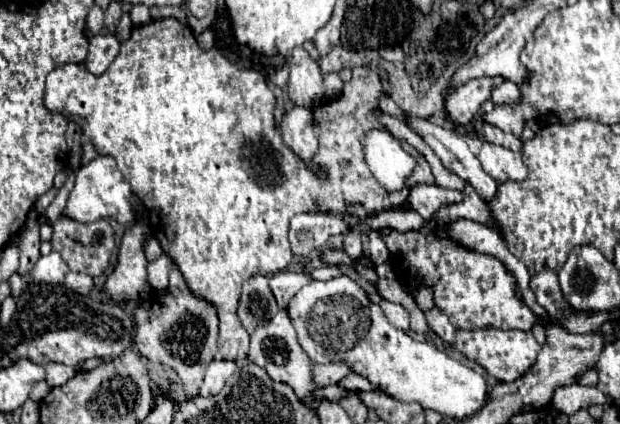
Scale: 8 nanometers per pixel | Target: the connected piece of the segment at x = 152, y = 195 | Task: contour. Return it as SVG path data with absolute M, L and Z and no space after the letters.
M161 18L133 28L131 38L121 44L121 52L101 76L93 76L83 64L55 68L47 76L45 106L51 112L61 112L69 120L81 124L83 132L95 144L95 150L115 158L121 174L149 212L151 234L159 240L165 254L179 266L189 290L217 308L221 322L219 360L241 362L247 358L249 348L249 332L237 316L241 286L251 274L273 276L291 262L293 254L287 230L289 220L295 214L333 212L355 214L365 220L367 214L405 206L413 186L435 184L431 168L421 156L415 174L407 178L403 190L387 192L371 174L363 154L363 138L367 130L387 130L373 114L373 110L379 108L381 96L383 86L379 76L367 66L357 66L337 98L325 98L319 102L319 108L313 108L313 126L315 136L319 138L319 152L311 160L319 172L313 172L283 144L273 120L275 96L265 78L257 70L239 70L221 56L217 48L201 50L187 24L181 24L175 18Z

